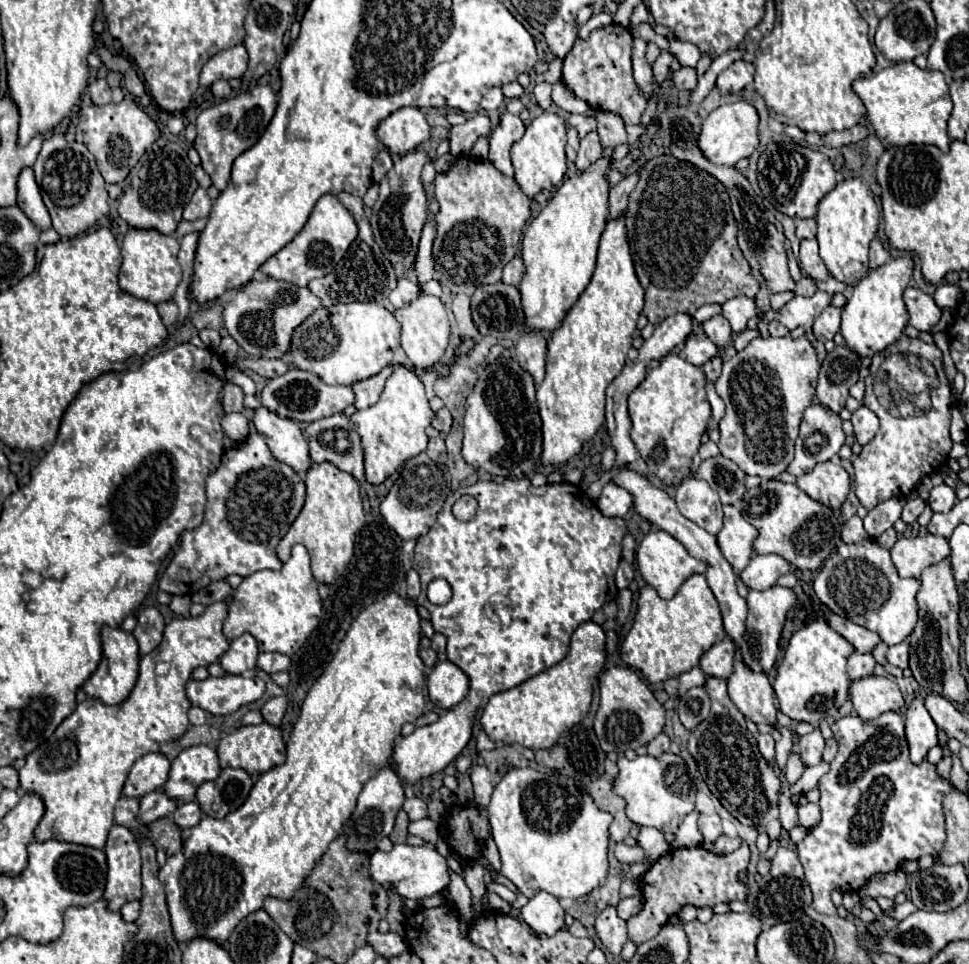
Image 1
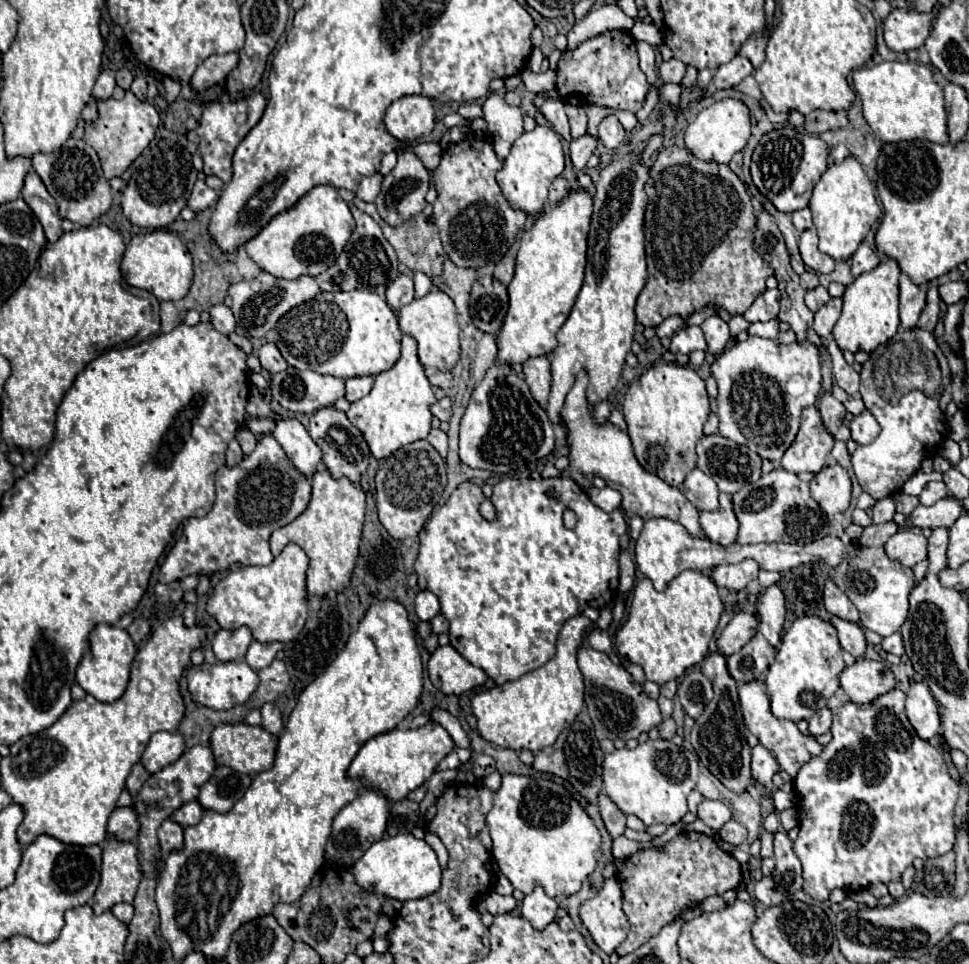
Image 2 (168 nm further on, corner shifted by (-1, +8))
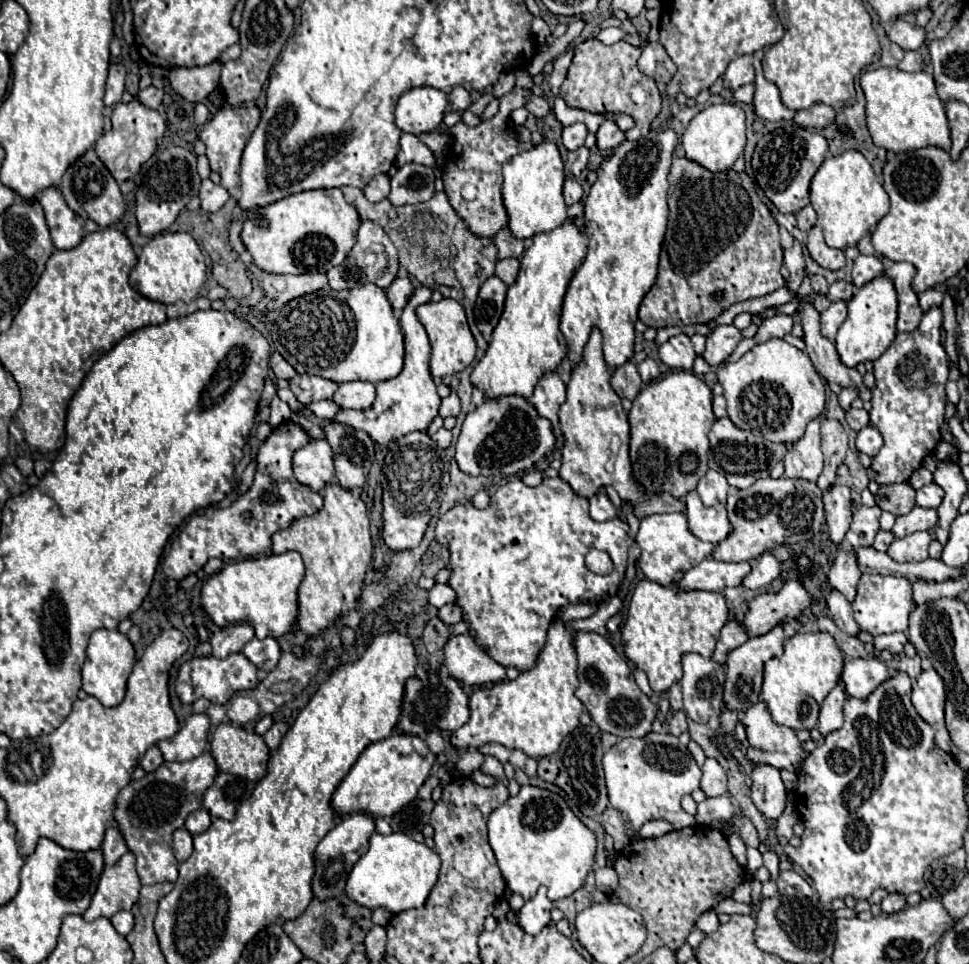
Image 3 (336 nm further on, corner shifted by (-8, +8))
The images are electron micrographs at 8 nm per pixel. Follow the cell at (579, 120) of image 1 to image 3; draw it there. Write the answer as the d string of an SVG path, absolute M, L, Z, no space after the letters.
M577 122L577 124L565 126L563 128L563 146L567 150L577 150L579 146L583 146L585 136L587 136L587 126L585 124Z

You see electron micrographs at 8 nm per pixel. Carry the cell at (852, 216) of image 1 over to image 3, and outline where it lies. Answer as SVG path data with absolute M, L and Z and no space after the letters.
M847 150L839 156L827 156L811 180L809 198L817 212L817 222L823 228L825 242L839 250L855 246L889 212L887 192L877 180L871 164L857 150Z

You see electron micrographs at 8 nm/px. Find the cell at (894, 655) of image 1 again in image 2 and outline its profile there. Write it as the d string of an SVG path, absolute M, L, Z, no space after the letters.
M896 632L888 638L882 640L882 650L884 652L890 652L890 654L896 654L896 656L902 656L904 654L904 644L902 644L902 634Z

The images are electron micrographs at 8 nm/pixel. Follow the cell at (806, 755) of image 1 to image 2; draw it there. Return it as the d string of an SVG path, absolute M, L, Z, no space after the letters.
M822 708L818 710L810 720L808 720L808 730L810 730L810 736L820 736L824 732L830 730L830 724L832 724L832 714L828 708Z

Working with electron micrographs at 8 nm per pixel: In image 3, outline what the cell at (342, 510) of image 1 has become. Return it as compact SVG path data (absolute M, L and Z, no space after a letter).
M327 484L321 492L325 506L313 518L295 520L289 530L273 534L273 554L295 550L303 556L305 578L297 590L297 620L293 632L301 630L311 638L323 634L331 624L359 606L365 572L371 564L371 534L365 502L357 492L343 490L339 484Z

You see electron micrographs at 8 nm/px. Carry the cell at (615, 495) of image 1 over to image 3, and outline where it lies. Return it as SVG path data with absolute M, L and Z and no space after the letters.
M603 490L589 498L589 516L597 522L605 522L605 520L611 520L617 516L615 506L611 504L611 500L607 498L607 494Z

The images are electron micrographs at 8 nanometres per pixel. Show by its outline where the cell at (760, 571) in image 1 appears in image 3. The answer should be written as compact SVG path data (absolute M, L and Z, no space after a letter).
M705 558L701 564L685 572L685 576L675 584L679 590L713 590L721 592L729 586L739 586L741 580L749 574L749 562L719 562L715 558Z

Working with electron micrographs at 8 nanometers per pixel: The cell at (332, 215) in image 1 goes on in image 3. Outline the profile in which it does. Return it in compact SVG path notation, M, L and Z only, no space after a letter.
M339 188L307 190L289 194L265 208L249 212L241 240L251 254L253 262L273 274L303 274L303 272L327 272L339 266L355 244L357 228L361 220L357 210L345 202Z

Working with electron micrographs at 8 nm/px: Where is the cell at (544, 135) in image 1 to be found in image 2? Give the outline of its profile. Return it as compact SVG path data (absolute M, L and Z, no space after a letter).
M538 124L534 130L524 132L510 148L508 158L504 160L502 170L496 174L496 180L514 208L520 208L528 214L536 214L544 208L548 200L548 188L556 176L564 172L564 148L560 136L548 124Z

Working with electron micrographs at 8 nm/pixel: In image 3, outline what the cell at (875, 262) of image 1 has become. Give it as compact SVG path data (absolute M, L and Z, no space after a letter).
M859 256L853 264L851 276L853 276L853 284L859 288L881 274L883 274L883 264L877 256Z

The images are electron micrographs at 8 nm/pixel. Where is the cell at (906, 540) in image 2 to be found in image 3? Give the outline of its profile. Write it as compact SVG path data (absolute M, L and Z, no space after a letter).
M913 532L905 538L893 540L887 548L887 554L895 562L921 562L929 556L927 554L929 542L931 542L929 532Z

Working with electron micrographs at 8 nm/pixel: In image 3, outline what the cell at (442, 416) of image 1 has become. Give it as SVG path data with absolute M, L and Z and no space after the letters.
M451 392L447 398L441 400L441 408L439 408L439 416L447 418L447 416L457 416L461 412L461 402L459 396L455 392Z

